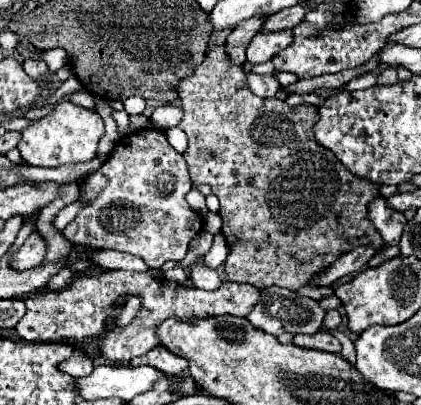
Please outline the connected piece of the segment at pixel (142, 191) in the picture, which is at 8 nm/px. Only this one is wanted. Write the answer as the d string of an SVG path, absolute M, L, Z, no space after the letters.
M137 130L135 134L123 138L107 162L91 176L83 180L79 186L81 194L79 200L85 204L85 208L77 214L73 222L67 224L63 230L63 236L73 244L73 246L89 246L97 250L119 250L127 252L133 256L139 256L141 260L147 262L149 268L161 268L169 260L183 260L189 244L193 238L199 236L203 230L203 218L193 212L185 200L185 194L193 188L187 164L183 156L171 148L167 142L165 134L159 130Z

